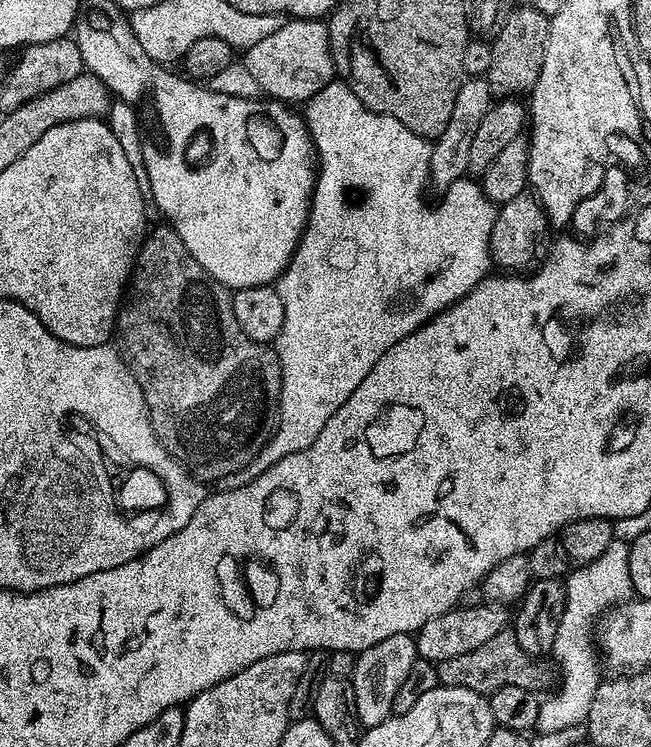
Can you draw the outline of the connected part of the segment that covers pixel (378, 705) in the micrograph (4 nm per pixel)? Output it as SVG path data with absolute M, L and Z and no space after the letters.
M399 632L382 642L374 642L366 651L355 657L350 683L352 686L352 706L355 719L361 729L367 730L386 722L393 715L394 698L398 686L410 674L410 666L417 660L416 641L407 632Z

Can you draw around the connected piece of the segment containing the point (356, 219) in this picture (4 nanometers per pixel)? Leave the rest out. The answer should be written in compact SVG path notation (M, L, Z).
M333 82L327 84L318 94L314 94L307 101L308 116L306 115L306 127L310 137L314 156L320 159L320 173L315 173L314 187L310 192L310 207L306 212L304 231L293 252L288 267L280 273L275 281L276 293L284 303L284 321L280 327L280 333L274 341L274 355L280 373L278 385L278 397L280 396L280 425L276 433L268 440L264 452L269 461L280 460L284 456L302 450L318 438L322 426L330 419L332 413L339 408L340 403L346 399L364 377L366 369L376 363L376 357L380 356L390 345L394 345L408 336L414 329L420 327L427 319L436 315L441 308L447 307L453 300L459 300L468 293L469 286L483 277L490 268L490 253L488 251L488 235L492 233L492 221L494 219L494 204L488 199L479 187L476 188L469 177L463 176L453 183L445 185L444 192L431 204L416 189L412 179L416 172L420 176L427 177L430 172L432 158L432 144L427 139L417 138L409 128L402 126L398 118L385 116L382 112L373 112L352 93L347 83Z

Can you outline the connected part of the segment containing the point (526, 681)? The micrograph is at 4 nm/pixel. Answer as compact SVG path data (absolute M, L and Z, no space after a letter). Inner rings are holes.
M507 628L467 654L439 661L436 673L439 676L439 685L443 687L458 686L474 690L483 696L491 695L508 685L534 692L542 684L542 672L535 664L537 663L518 644L513 629Z

